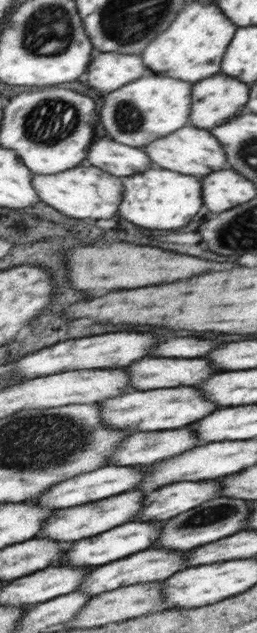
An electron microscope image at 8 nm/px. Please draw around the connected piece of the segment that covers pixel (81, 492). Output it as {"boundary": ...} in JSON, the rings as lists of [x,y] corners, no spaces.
{"boundary":[[[110,465],[90,473],[83,473],[81,476],[76,476],[66,481],[61,481],[53,485],[49,490],[46,490],[36,501],[41,502],[41,505],[46,507],[46,509],[59,510],[84,505],[85,503],[92,503],[94,501],[102,501],[102,499],[108,500],[109,497],[114,497],[114,495],[120,495],[121,493],[137,489],[145,480],[146,476],[146,465]]]}

